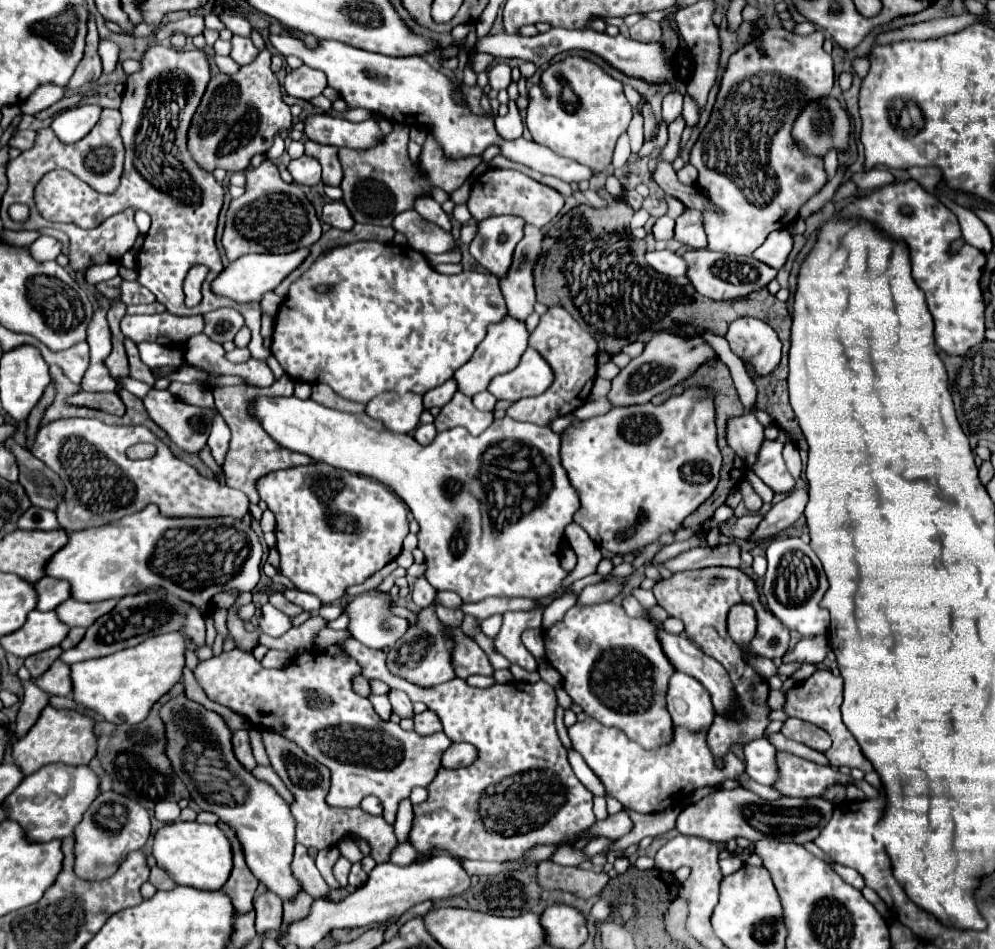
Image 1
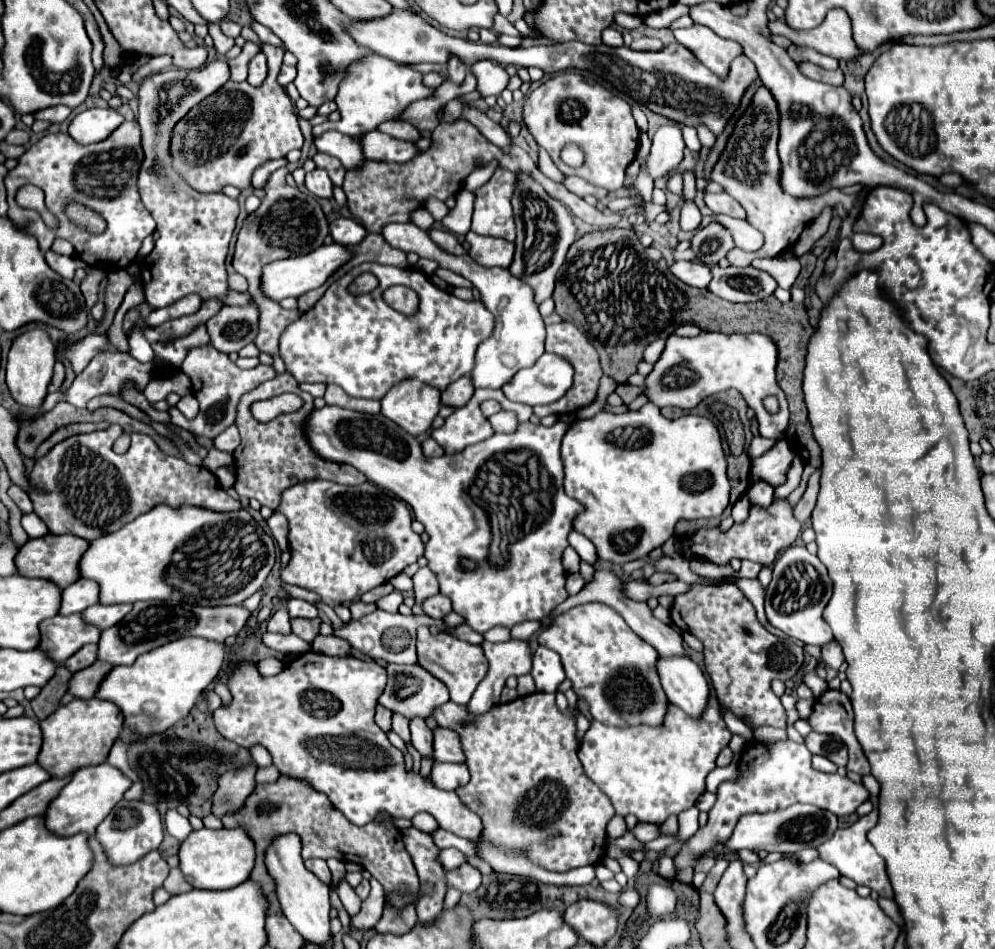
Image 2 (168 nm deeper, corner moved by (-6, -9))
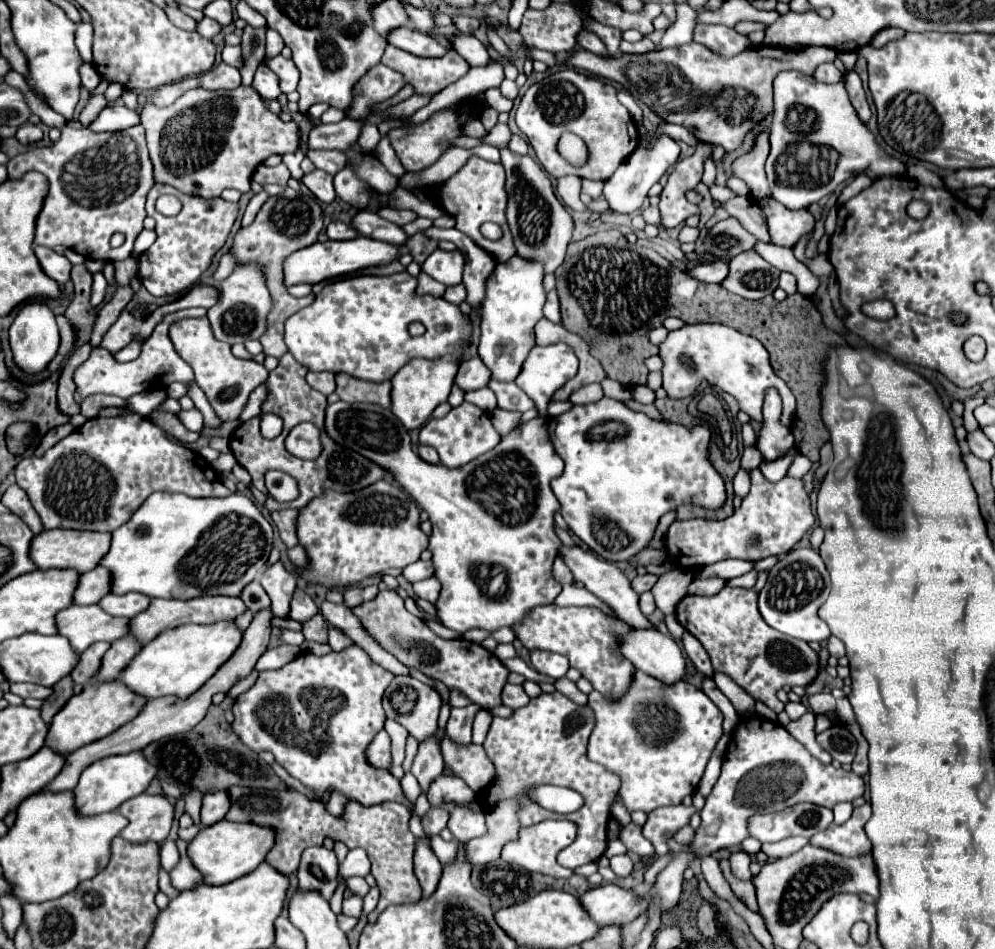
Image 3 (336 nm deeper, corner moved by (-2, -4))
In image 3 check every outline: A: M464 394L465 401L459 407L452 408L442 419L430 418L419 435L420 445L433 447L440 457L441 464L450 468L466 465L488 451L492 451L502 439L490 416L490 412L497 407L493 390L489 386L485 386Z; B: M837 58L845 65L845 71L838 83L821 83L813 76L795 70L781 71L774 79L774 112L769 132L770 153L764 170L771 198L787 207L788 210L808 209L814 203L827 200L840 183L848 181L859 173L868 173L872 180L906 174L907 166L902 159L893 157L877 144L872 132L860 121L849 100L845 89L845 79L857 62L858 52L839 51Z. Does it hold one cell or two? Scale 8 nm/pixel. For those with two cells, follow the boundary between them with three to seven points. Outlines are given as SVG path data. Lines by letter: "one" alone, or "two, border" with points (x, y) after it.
A: two, border (465, 401), (471, 402), (482, 410), (489, 412)
B: one

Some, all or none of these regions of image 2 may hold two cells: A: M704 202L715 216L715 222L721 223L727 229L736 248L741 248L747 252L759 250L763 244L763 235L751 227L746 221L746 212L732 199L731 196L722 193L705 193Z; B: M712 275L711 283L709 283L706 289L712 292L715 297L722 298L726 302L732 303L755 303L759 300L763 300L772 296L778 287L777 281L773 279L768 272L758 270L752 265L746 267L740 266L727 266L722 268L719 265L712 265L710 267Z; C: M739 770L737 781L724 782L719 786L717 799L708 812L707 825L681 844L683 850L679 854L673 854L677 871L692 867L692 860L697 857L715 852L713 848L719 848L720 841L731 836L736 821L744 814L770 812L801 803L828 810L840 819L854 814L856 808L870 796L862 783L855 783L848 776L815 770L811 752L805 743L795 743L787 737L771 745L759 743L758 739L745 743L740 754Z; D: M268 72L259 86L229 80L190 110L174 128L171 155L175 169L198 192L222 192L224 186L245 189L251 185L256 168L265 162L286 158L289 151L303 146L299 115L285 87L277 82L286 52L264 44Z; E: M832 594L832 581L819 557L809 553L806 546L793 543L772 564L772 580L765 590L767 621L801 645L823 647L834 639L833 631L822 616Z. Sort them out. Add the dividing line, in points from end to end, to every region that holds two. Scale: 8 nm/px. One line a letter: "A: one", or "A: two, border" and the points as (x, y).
A: two, border (713, 213), (726, 213), (745, 219)
B: one
C: one
D: one
E: one

